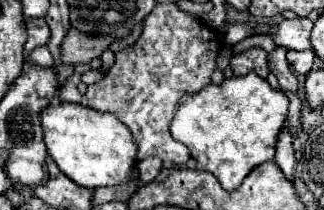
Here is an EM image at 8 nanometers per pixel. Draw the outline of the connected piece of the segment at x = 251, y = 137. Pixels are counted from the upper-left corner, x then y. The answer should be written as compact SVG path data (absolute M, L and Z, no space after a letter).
M248 73L244 77L224 79L224 83L220 85L210 83L198 93L182 97L178 109L174 111L170 133L176 141L184 143L190 149L192 159L196 157L198 161L198 169L210 171L226 191L234 191L254 167L274 159L278 129L282 129L286 115L288 115L288 97L282 91L274 91L266 79L258 77L256 73Z

